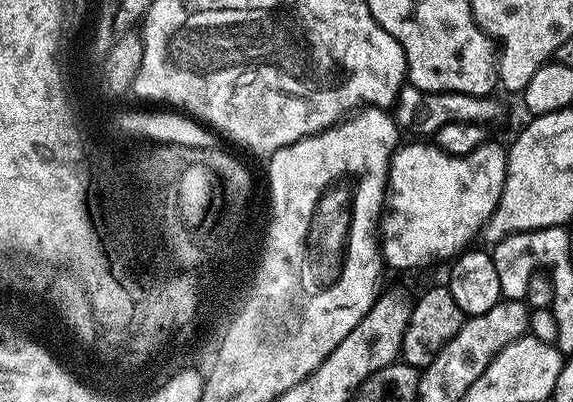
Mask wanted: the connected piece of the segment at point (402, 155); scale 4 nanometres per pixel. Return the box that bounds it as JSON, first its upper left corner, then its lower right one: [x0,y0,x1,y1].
[379,142,504,268]

